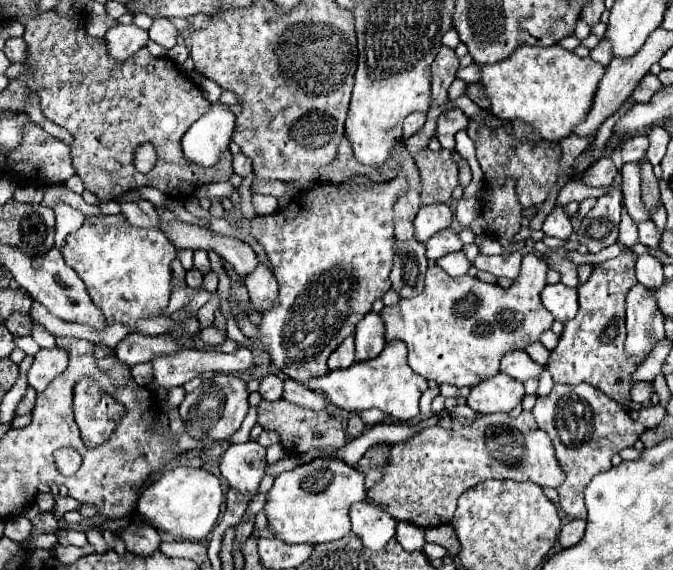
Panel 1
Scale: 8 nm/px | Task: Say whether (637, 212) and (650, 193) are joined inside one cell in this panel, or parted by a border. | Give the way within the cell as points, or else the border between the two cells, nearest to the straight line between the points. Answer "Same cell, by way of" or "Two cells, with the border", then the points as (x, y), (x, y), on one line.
Two cells, with the border (639, 162), (641, 163), (641, 169), (639, 169), (639, 173), (641, 178), (642, 202), (643, 205), (646, 205), (647, 213), (651, 213)

